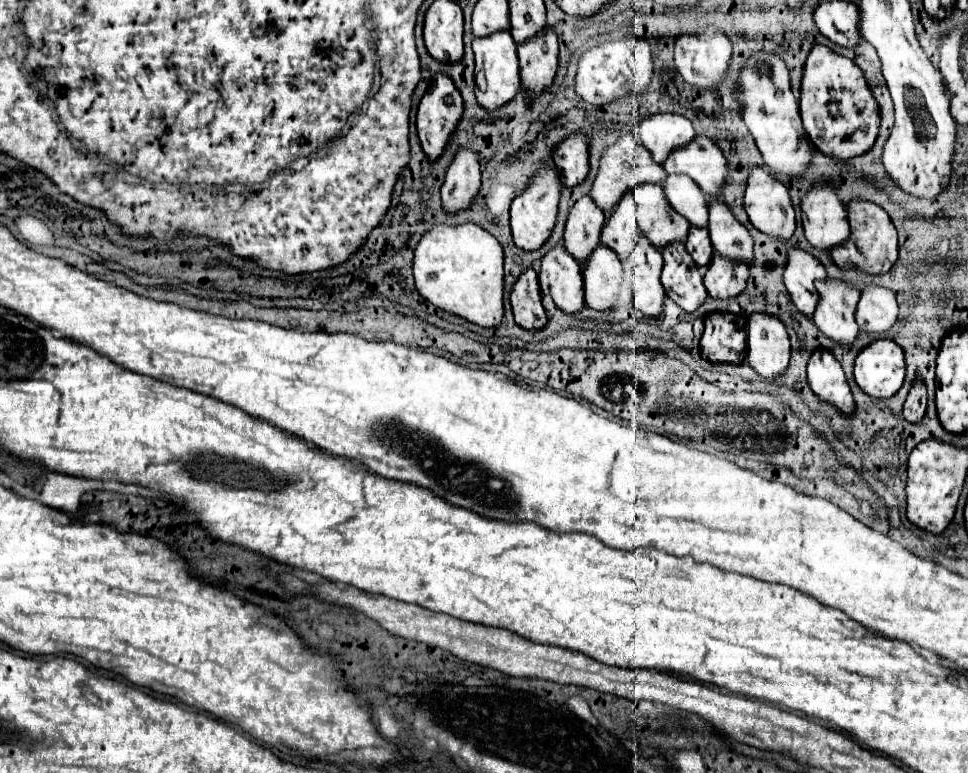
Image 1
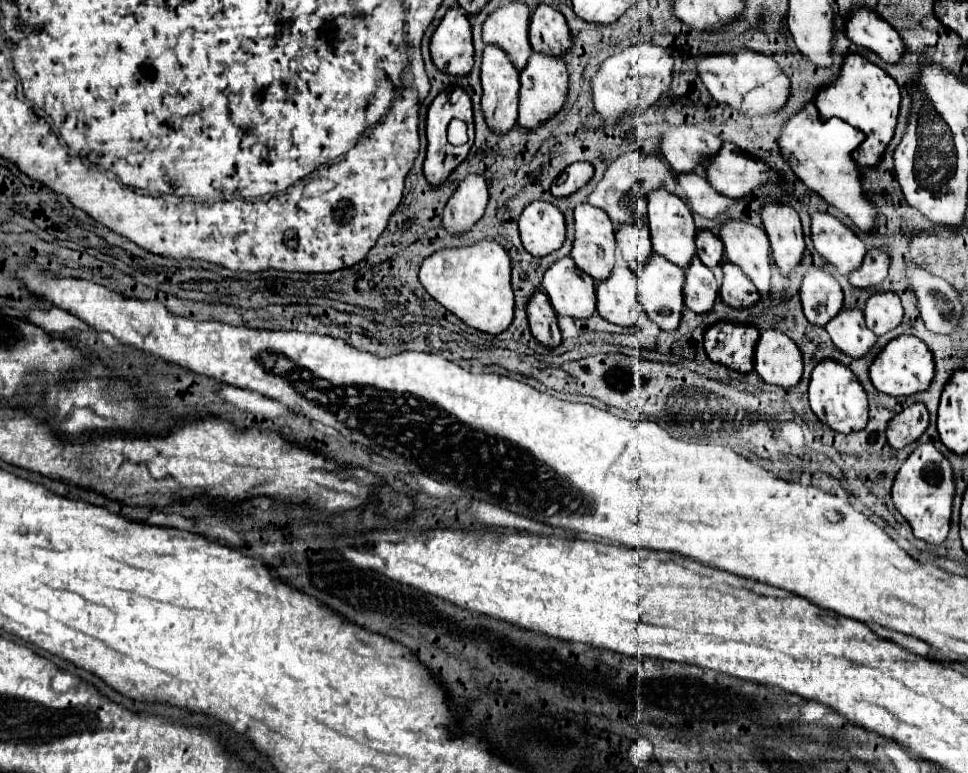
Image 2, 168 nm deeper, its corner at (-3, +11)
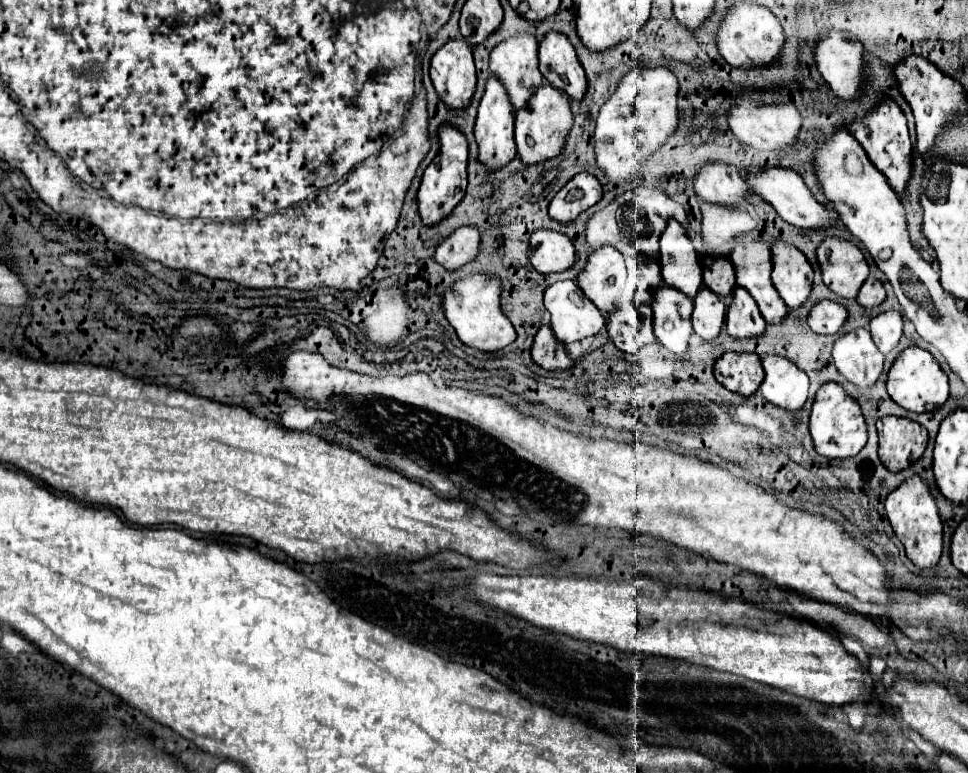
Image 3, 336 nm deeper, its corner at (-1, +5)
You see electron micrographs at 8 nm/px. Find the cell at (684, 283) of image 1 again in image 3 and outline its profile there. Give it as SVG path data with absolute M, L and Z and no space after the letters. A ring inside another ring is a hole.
M707 287L695 297L695 309L691 315L693 329L703 339L715 339L725 321L725 303Z

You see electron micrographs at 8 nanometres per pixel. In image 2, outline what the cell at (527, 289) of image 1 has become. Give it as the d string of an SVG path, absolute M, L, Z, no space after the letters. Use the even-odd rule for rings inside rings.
M537 291L529 301L527 313L529 313L529 325L531 325L533 337L549 349L559 347L561 345L561 331L557 325L555 309L551 307L547 295Z

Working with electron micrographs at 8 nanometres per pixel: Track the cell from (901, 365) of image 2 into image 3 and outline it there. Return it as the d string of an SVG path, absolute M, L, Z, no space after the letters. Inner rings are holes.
M911 345L907 349L901 351L901 355L893 361L889 373L887 373L887 393L889 397L901 405L907 411L915 411L915 413L927 413L927 411L935 411L939 405L943 405L949 397L949 385L947 385L947 375L941 371L939 363L935 361L935 357L917 347Z

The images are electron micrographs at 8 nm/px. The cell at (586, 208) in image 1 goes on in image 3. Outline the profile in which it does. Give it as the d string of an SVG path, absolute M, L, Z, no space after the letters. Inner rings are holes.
M601 245L597 249L589 247L589 257L583 271L577 275L577 285L599 307L599 311L607 315L621 297L625 279L627 269L623 255L611 245Z

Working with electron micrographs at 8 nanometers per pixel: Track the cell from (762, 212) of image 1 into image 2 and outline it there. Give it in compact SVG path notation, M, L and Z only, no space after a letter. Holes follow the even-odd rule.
M769 203L763 207L761 217L763 229L771 241L773 261L781 277L789 277L791 271L803 261L805 251L799 215L787 203Z

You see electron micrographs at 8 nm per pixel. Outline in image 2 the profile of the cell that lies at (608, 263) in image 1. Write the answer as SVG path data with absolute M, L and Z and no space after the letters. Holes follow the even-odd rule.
M615 267L611 277L597 283L597 311L599 315L615 325L633 327L639 317L637 279L631 269Z

